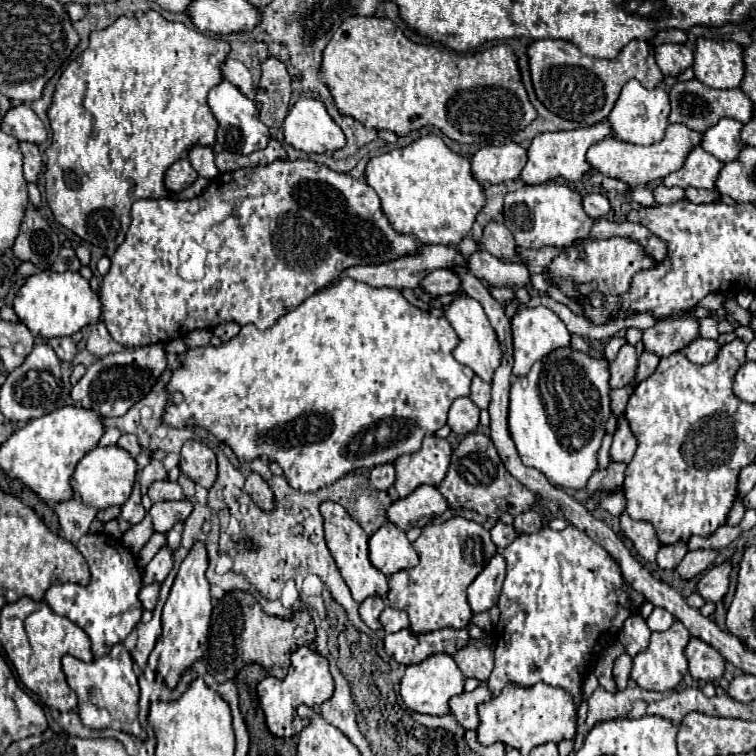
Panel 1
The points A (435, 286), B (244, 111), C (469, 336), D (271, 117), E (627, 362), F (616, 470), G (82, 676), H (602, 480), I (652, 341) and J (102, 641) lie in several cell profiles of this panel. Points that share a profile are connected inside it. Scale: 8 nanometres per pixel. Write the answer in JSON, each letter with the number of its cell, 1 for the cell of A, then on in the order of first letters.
{"A":1,"B":2,"C":3,"D":4,"E":5,"F":6,"G":7,"H":6,"I":8,"J":9}

